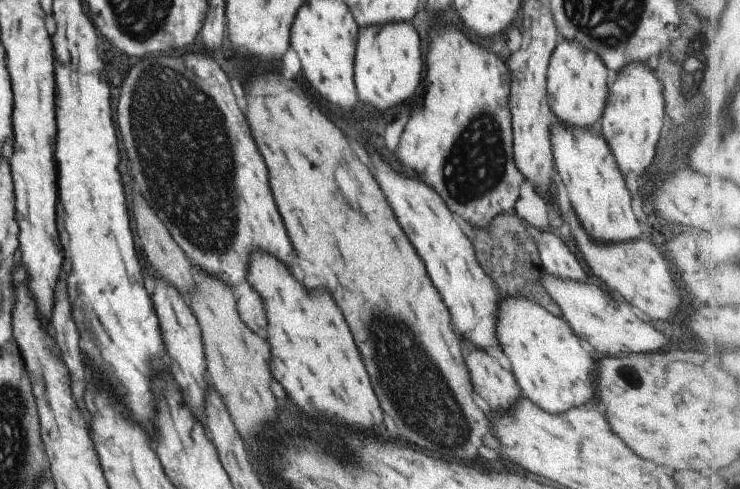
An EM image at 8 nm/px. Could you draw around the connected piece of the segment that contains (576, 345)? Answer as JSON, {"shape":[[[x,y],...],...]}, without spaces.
{"shape":[[[509,294],[501,295],[497,306],[497,318],[495,318],[495,338],[509,360],[513,378],[517,380],[520,396],[527,398],[531,404],[549,414],[561,414],[573,406],[587,404],[594,396],[594,366],[595,361],[591,354],[581,346],[580,338],[577,338],[567,323],[559,317],[549,314],[542,309],[537,302],[529,302],[527,298],[519,296],[513,298]]]}

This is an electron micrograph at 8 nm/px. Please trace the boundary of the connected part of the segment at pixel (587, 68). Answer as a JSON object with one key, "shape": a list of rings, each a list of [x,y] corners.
{"shape":[[[562,38],[550,54],[546,76],[545,92],[549,110],[554,117],[553,121],[559,122],[561,126],[575,128],[596,126],[606,105],[610,79],[606,71],[607,68],[595,52],[585,50],[579,42],[575,44],[575,40]]]}

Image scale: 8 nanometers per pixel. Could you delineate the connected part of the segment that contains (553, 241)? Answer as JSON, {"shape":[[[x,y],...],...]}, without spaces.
{"shape":[[[545,228],[529,229],[529,231],[537,246],[541,268],[546,274],[553,278],[563,278],[563,280],[567,278],[567,280],[579,280],[579,282],[590,279],[577,253],[571,253],[563,239]]]}

